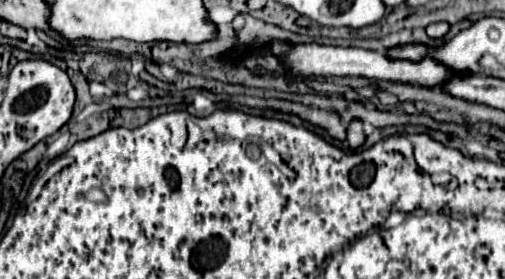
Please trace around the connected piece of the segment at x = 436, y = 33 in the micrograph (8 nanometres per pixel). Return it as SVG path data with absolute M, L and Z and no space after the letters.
M431 23L429 27L427 27L427 35L431 37L431 39L443 39L445 35L449 33L449 25L447 23Z

